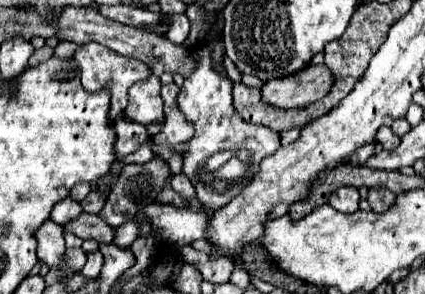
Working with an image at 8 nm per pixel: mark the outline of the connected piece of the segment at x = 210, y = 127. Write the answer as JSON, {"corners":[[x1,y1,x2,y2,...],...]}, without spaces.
{"corners":[[219,37,197,47,195,59,197,59,197,69,191,73,189,79,185,79,185,83,177,95,177,107,181,107,181,111,185,113,185,119,189,119,189,123,193,123,193,127,195,127,195,135,187,143,187,149,183,151,183,175,187,175,189,181,193,183,193,187,199,189,199,201,203,203,203,207,209,207,209,203,213,199,213,191,211,191,211,197,207,197,207,191,201,191,199,169,205,165,205,161,213,153,217,153,221,149,229,149,229,147,239,147,239,149,249,147,253,165,259,165,261,159,275,153,281,143,279,143,279,133,275,133,267,127,261,127,261,125,247,123,233,109,231,81,225,75,213,71,215,63,223,63,223,45,221,45]]}

